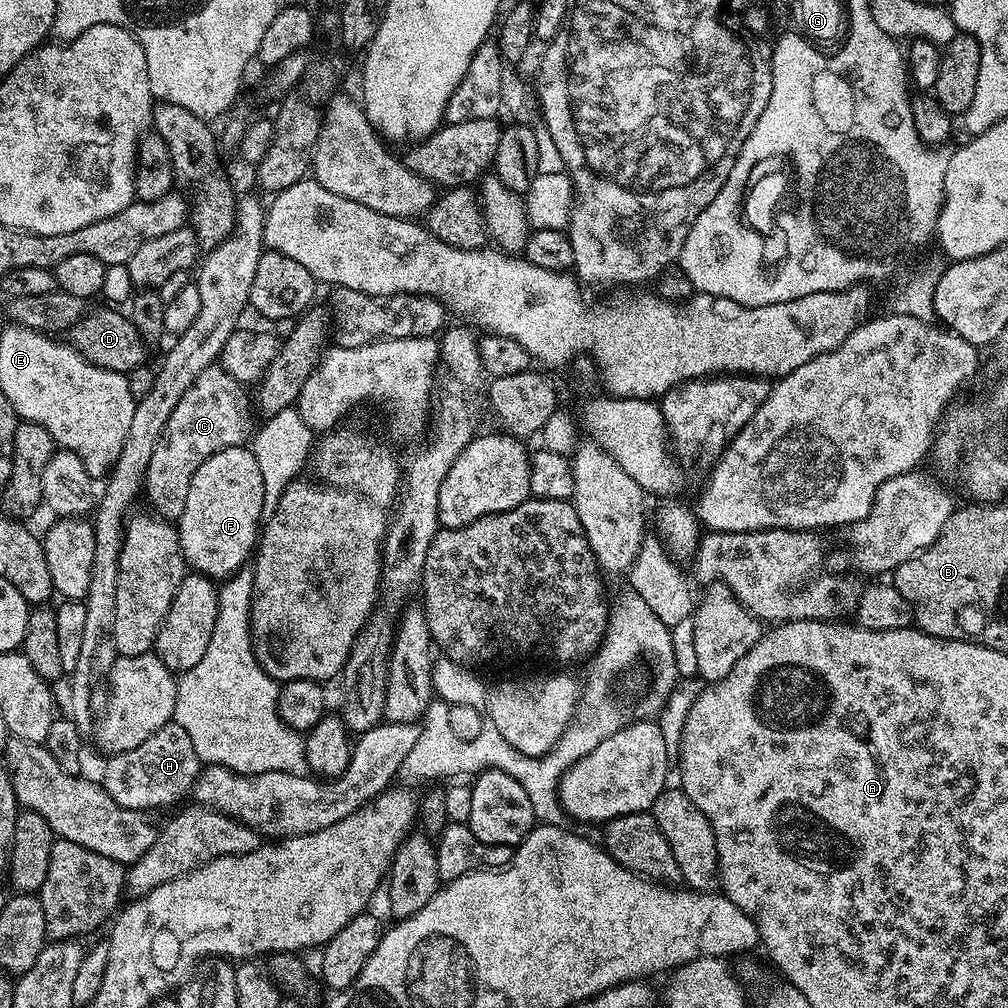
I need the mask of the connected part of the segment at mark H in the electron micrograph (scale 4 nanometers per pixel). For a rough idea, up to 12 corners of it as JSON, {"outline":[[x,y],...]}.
{"outline":[[175,722],[114,752],[102,786],[135,812],[179,805],[202,761]]}

